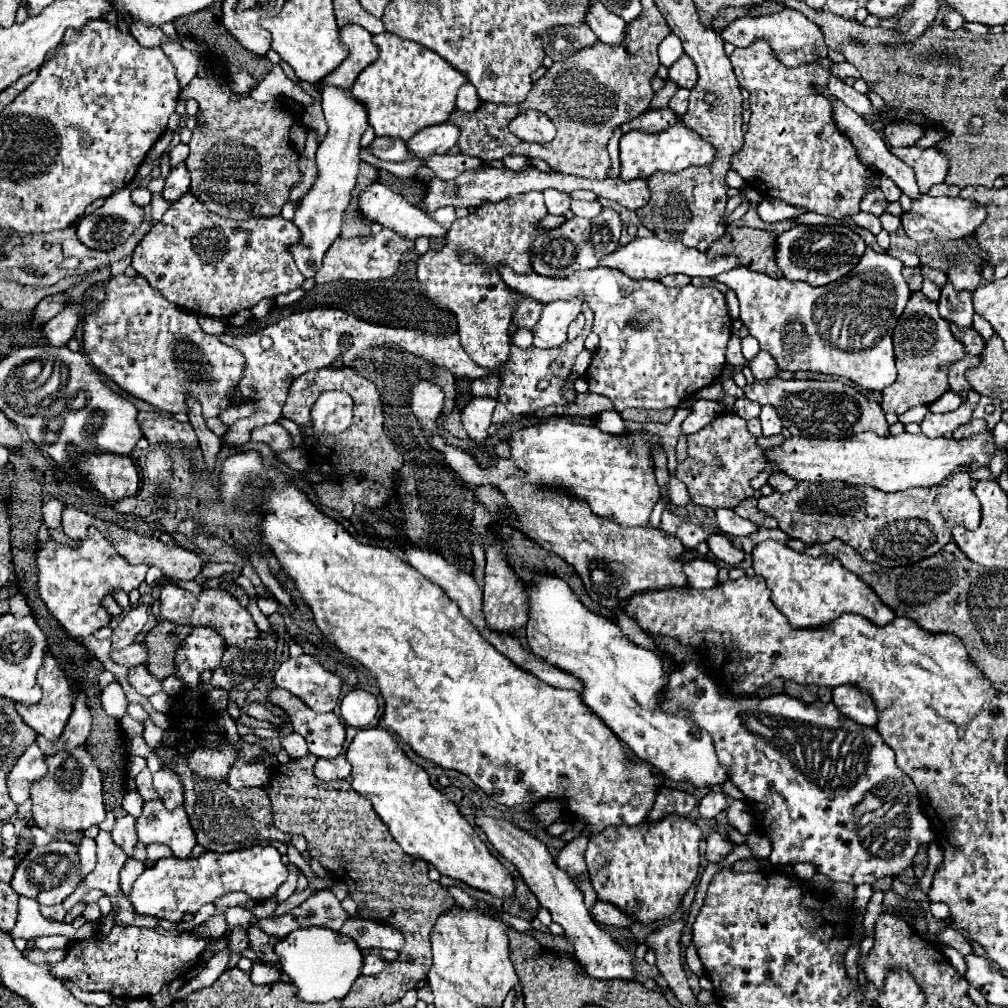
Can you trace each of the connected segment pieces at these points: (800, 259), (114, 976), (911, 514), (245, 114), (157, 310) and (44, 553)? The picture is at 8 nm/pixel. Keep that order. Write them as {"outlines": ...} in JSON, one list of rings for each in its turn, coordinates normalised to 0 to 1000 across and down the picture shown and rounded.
{"outlines":[[[[809,223],[809,225],[787,225],[769,237],[769,259],[777,269],[779,277],[801,279],[807,285],[826,281],[840,273],[858,251],[856,237],[840,225],[832,223]]],[[[227,885],[213,893],[215,902],[203,916],[195,918],[191,924],[182,924],[178,928],[160,928],[154,922],[144,920],[118,920],[112,918],[110,928],[102,932],[98,926],[82,932],[72,934],[66,939],[66,947],[61,955],[51,957],[53,969],[64,973],[72,973],[80,983],[102,983],[110,989],[120,991],[140,991],[158,985],[164,977],[172,975],[174,971],[182,969],[189,961],[197,957],[199,945],[205,936],[213,934],[221,926],[225,926],[223,904],[227,900],[239,899],[247,903],[254,901],[255,897],[245,887]]],[[[957,465],[945,469],[939,481],[898,485],[876,489],[858,481],[824,479],[791,479],[783,489],[765,489],[753,495],[753,507],[769,513],[773,523],[797,539],[820,539],[834,535],[844,541],[862,559],[876,563],[906,561],[928,551],[943,537],[943,525],[955,521],[969,525],[973,517],[973,501],[963,485],[963,475]]],[[[193,76],[180,88],[178,98],[193,98],[203,114],[203,122],[191,130],[188,142],[188,189],[203,201],[209,211],[219,215],[247,217],[277,213],[287,197],[289,186],[299,178],[295,166],[297,154],[287,142],[287,128],[293,122],[291,114],[275,100],[257,102],[247,96],[231,102],[227,84],[211,76]]],[[[110,275],[104,283],[106,297],[96,309],[84,314],[84,350],[106,374],[128,392],[164,408],[186,408],[184,390],[188,388],[201,402],[201,414],[215,414],[229,402],[233,378],[241,370],[241,354],[235,346],[223,344],[211,332],[203,332],[193,311],[170,303],[164,295],[148,287],[142,275]]],[[[88,523],[88,531],[76,537],[74,543],[47,535],[41,539],[35,553],[39,564],[39,590],[49,608],[72,634],[84,634],[96,624],[106,622],[110,610],[100,602],[102,592],[112,590],[118,584],[130,588],[144,576],[144,568],[148,564],[146,561],[132,561],[120,553],[94,523]]]]}

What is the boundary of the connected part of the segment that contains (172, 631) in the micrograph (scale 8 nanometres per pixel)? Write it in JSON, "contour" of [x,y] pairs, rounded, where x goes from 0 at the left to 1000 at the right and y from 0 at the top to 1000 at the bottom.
{"contour":[[[160,616],[156,622],[146,628],[144,640],[148,644],[148,654],[146,654],[146,664],[156,672],[156,674],[166,674],[174,670],[174,648],[176,642],[186,634],[189,628],[189,622],[174,620]]]}

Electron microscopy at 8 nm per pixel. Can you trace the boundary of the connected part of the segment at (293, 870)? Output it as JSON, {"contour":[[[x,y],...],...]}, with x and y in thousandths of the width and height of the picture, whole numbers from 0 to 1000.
{"contour":[[[289,858],[289,860],[287,860],[287,872],[285,872],[285,874],[283,874],[275,884],[273,884],[271,892],[273,892],[275,896],[285,894],[285,892],[291,888],[293,880],[295,880],[295,860],[293,860],[293,858]]]}

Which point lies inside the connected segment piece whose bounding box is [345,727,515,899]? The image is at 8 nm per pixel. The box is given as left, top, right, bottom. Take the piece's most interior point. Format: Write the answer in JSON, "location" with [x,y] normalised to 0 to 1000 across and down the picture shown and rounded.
{"location":[424,819]}

